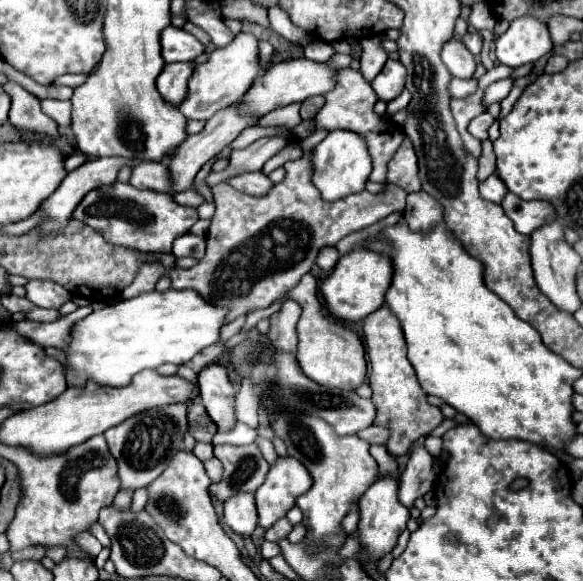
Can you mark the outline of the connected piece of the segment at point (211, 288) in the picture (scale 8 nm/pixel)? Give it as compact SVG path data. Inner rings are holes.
M304 153L302 159L298 161L288 161L284 163L286 177L282 183L274 185L272 191L264 197L252 197L246 193L240 193L228 183L220 183L212 189L214 203L216 203L216 213L212 217L212 225L208 229L208 247L206 255L194 265L192 269L178 269L172 267L170 271L170 281L172 289L182 291L182 289L196 289L200 297L206 301L212 301L212 305L224 305L228 309L226 313L226 323L238 319L240 315L248 315L256 309L266 309L274 301L284 299L284 295L310 271L310 267L316 261L316 255L322 247L326 245L336 245L342 237L348 233L360 231L380 219L384 219L390 213L404 211L406 205L406 195L404 189L398 185L388 183L386 189L378 195L372 195L368 191L360 191L354 195L348 195L340 201L326 203L320 199L318 189L310 181L310 153Z

